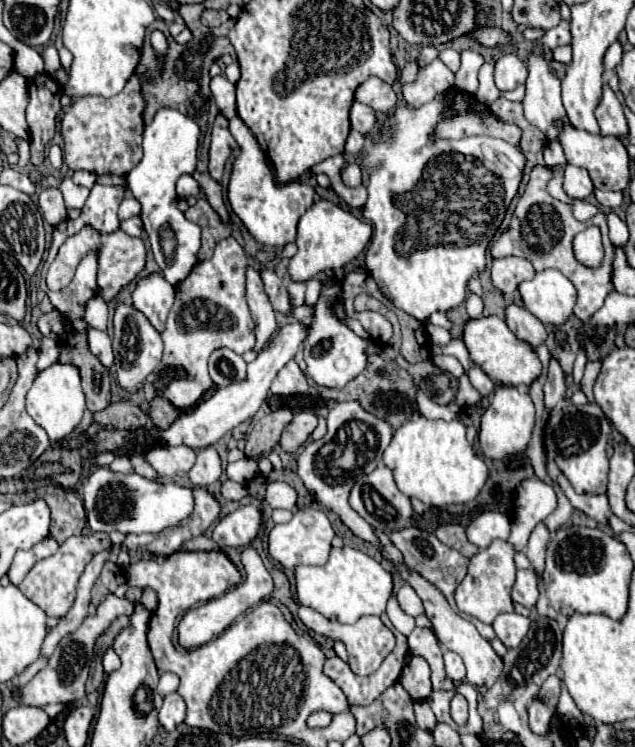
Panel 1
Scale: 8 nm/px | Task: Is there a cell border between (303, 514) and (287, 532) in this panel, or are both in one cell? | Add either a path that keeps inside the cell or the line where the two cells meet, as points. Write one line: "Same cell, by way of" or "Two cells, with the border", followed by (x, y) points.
Same cell, by way of (296, 522)

